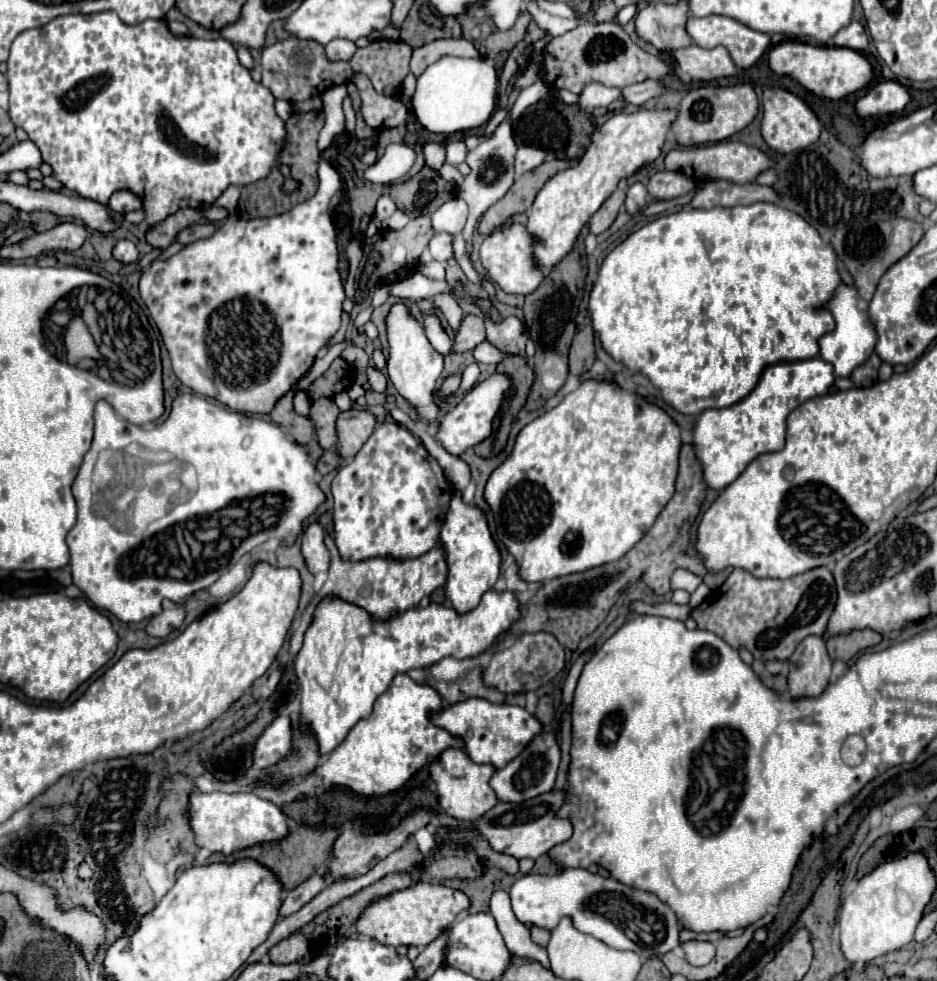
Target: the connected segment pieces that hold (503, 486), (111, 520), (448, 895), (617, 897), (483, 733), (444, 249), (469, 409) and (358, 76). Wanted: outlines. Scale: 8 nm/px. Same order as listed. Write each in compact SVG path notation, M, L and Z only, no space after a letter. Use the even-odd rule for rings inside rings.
M584 381L576 391L568 393L566 399L560 405L556 405L552 411L546 411L544 415L530 421L516 435L514 449L512 449L510 457L490 473L488 483L484 487L484 499L490 505L494 521L496 521L496 537L508 549L508 553L514 555L514 559L518 563L518 575L528 583L542 583L542 581L550 581L556 577L588 571L588 569L618 561L624 553L628 553L648 533L648 529L654 525L658 513L666 507L666 503L674 495L676 457L680 453L680 441L682 439L680 439L678 425L660 407L654 405L654 407L646 409L638 395L634 395L632 391L620 389L612 383L604 383L604 381Z
M194 393L178 395L166 421L150 431L118 419L106 401L98 401L92 447L84 455L72 485L78 505L78 521L66 537L72 581L96 607L110 611L120 621L148 619L160 613L164 599L184 603L192 593L210 587L242 555L270 537L280 537L284 545L292 545L302 531L302 521L324 503L324 493L314 477L316 469L306 449L296 445L278 425L218 407ZM104 451L112 451L110 465L114 473L108 485L96 493L92 475ZM264 495L280 495L282 499L268 505L258 501ZM234 501L254 503L254 509L250 509L250 515L236 515ZM122 519L128 521L128 531L122 529Z
M418 881L412 887L406 889L398 889L386 897L380 897L376 901L372 901L356 919L356 931L360 935L372 937L384 945L416 945L416 947L426 947L428 943L432 943L438 933L448 927L454 917L468 909L470 901L462 891L444 887L440 883L424 883Z
M566 869L566 871L556 873L556 875L532 875L532 873L524 875L522 879L518 879L512 885L508 895L510 895L512 911L514 911L516 919L524 925L536 925L536 927L552 931L562 917L570 917L572 925L578 931L588 933L588 935L604 941L606 945L610 945L614 949L634 951L644 959L648 959L652 955L662 957L664 953L668 953L668 951L672 951L674 947L680 945L680 941L678 941L680 927L678 927L676 915L672 913L672 909L668 909L668 905L664 905L660 899L652 897L650 893L620 885L612 877L606 879L602 875L592 875L586 869Z
M464 699L454 705L448 705L442 711L432 713L430 721L446 729L452 737L460 739L464 743L464 753L474 763L490 763L496 769L504 767L508 761L520 755L528 741L532 741L532 737L536 737L536 733L542 731L538 719L530 715L524 707L494 705L484 699Z
M436 233L428 243L428 251L430 251L432 259L442 261L442 263L452 259L452 235L450 233Z
M494 373L490 375L484 383L478 383L452 411L448 411L442 419L440 419L440 425L436 429L436 435L434 439L442 443L442 447L452 453L452 455L460 455L464 453L466 449L474 447L476 443L484 441L486 437L492 435L494 427L494 417L502 405L502 399L504 399L504 393L510 389L510 379L508 375L500 375L500 373Z
M354 73L350 77L350 83L354 83L360 91L362 97L362 117L366 121L366 125L370 125L372 129L390 129L390 127L398 127L404 121L408 123L410 131L420 131L420 123L416 121L416 117L412 113L408 113L408 109L394 97L384 97L378 95L370 83L370 79L364 73Z

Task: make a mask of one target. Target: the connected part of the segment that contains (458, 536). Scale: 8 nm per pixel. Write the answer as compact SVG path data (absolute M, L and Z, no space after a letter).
M458 491L454 493L450 511L442 523L440 543L444 543L448 565L448 577L444 585L446 599L458 615L468 613L480 603L480 597L496 583L500 573L500 553L490 535L484 513L476 505L464 505Z

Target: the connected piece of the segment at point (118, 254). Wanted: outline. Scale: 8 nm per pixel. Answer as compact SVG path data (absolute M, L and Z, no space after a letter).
M120 239L118 243L116 243L116 247L114 247L114 259L118 259L120 263L124 263L124 265L128 265L128 263L134 263L136 259L138 259L138 249L136 249L136 245L132 243L132 241L128 241L128 239Z

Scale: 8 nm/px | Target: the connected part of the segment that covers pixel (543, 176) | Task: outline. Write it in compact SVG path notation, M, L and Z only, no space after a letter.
M552 159L552 161L544 161L544 165L536 167L534 171L528 171L522 177L518 177L514 187L482 215L478 231L482 235L488 235L494 229L498 229L502 223L506 223L506 219L510 219L512 215L518 215L518 213L524 213L526 209L530 209L530 205L532 205L536 193L542 189L542 185L550 177L554 177L558 171L564 171L564 169L572 167L574 163L576 163L576 159L574 161Z

